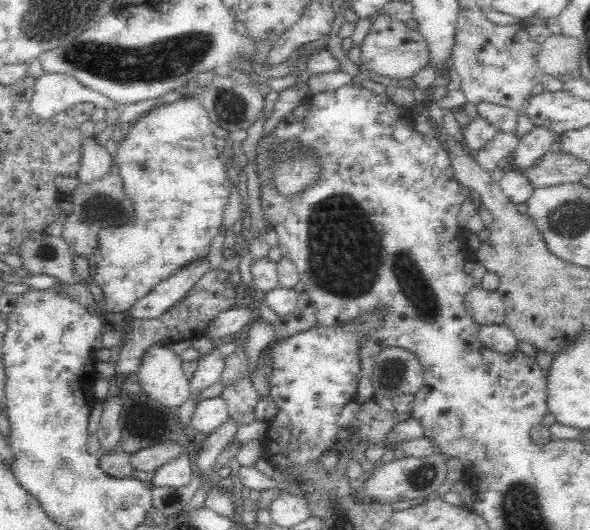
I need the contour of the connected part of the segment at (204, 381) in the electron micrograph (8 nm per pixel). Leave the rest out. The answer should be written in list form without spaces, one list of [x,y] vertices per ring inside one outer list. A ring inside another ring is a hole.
[[[237,342],[216,345],[210,353],[200,357],[198,372],[189,379],[189,389],[192,395],[214,389],[214,383],[217,383],[222,376],[226,361],[237,346]]]

